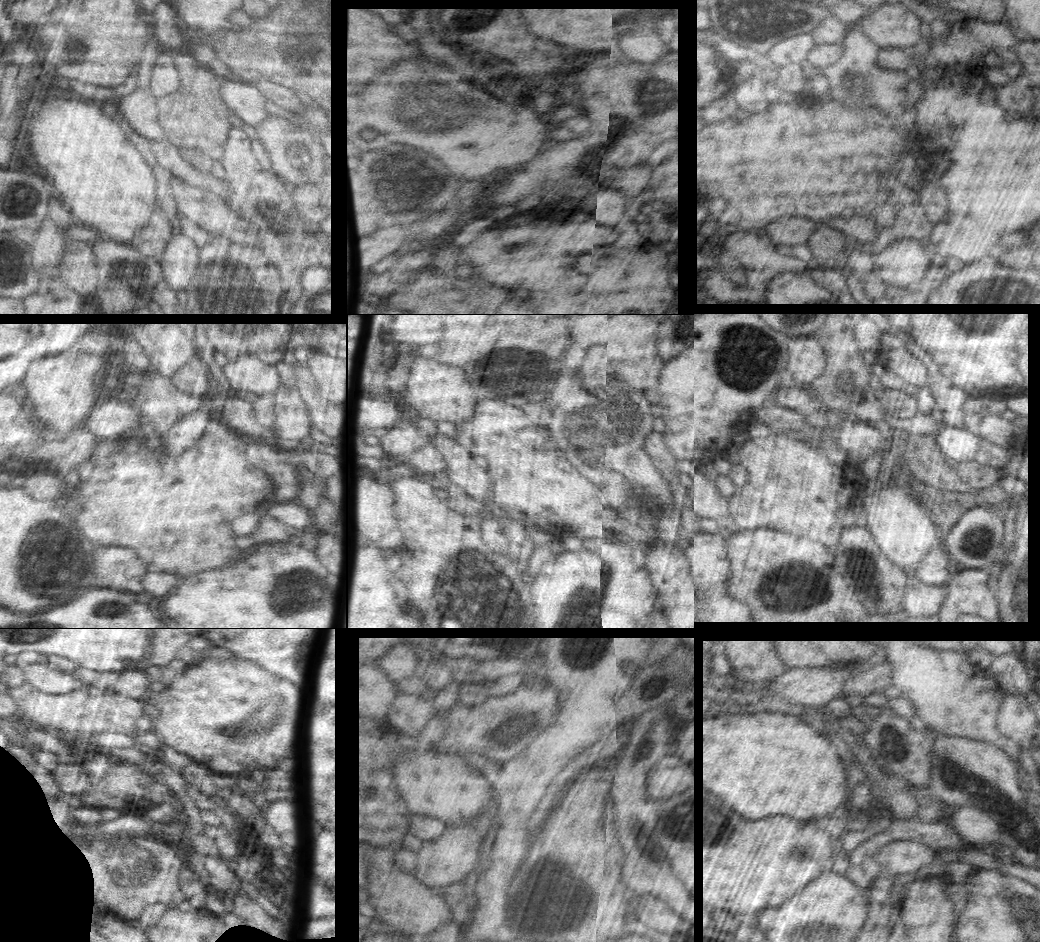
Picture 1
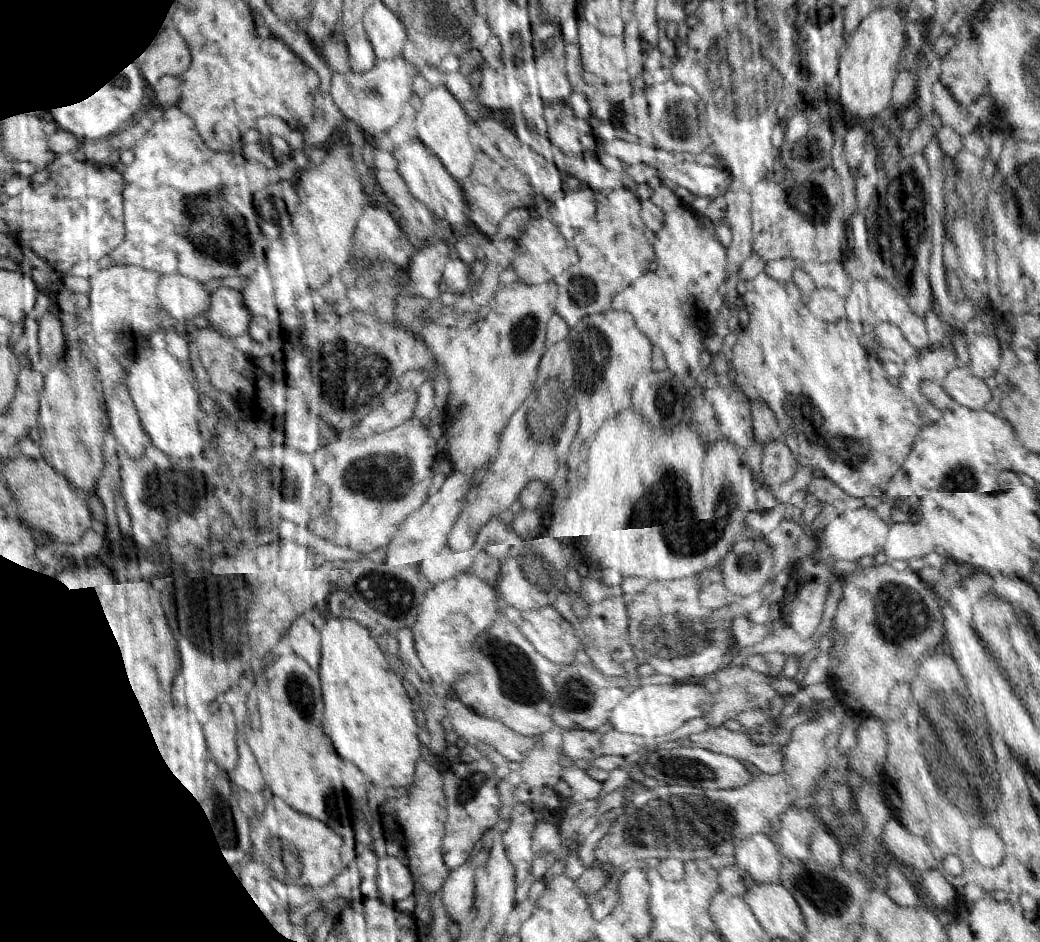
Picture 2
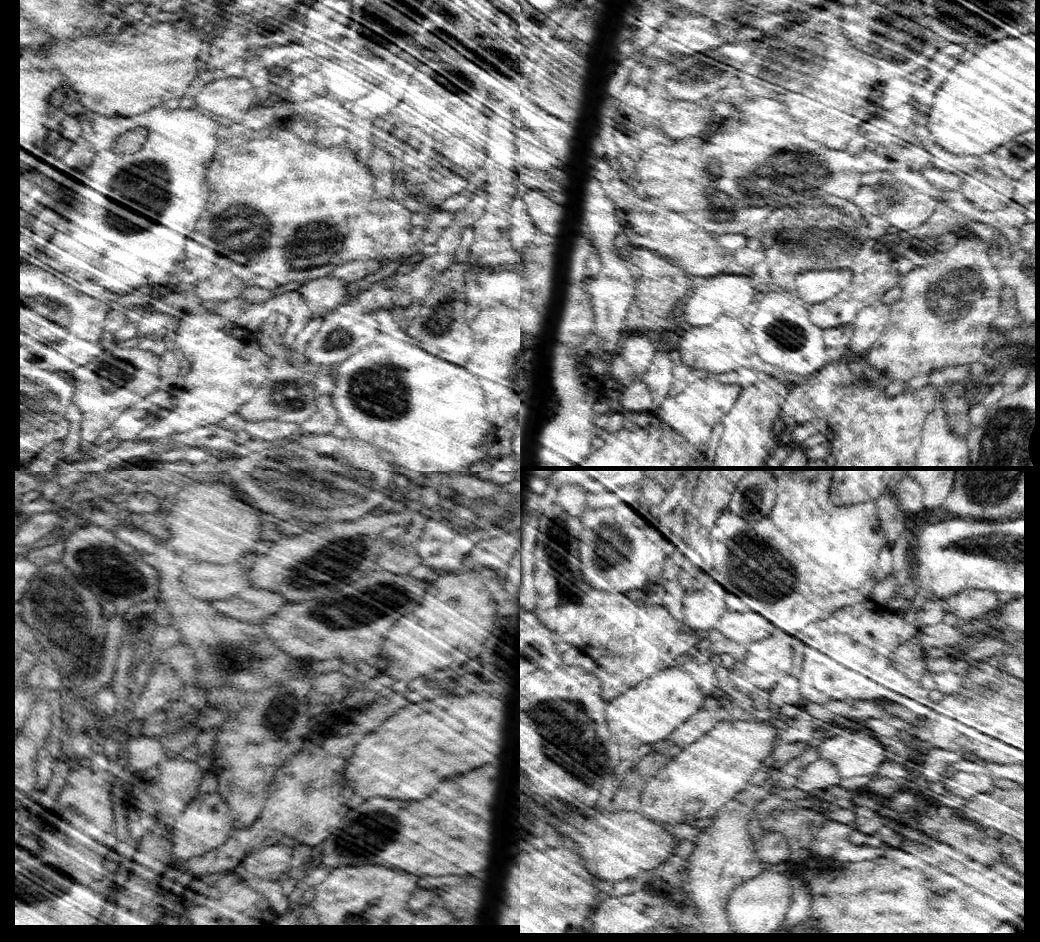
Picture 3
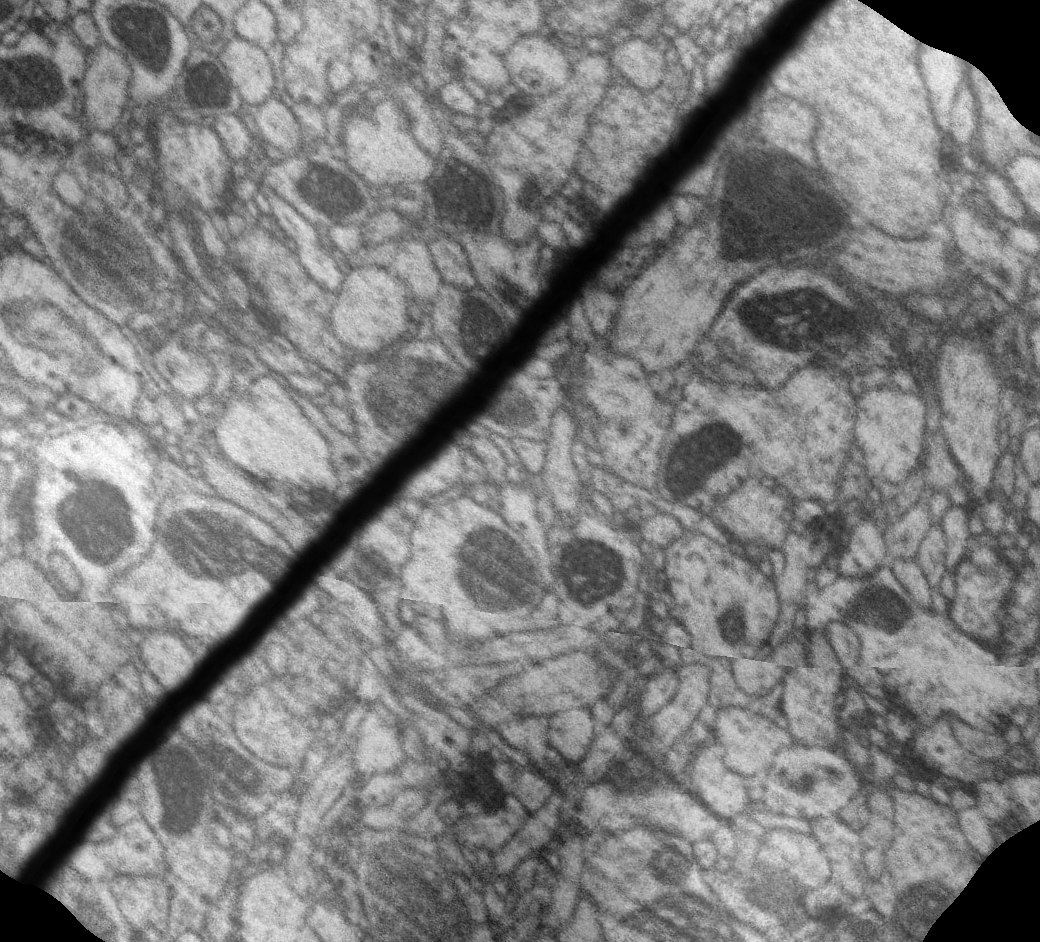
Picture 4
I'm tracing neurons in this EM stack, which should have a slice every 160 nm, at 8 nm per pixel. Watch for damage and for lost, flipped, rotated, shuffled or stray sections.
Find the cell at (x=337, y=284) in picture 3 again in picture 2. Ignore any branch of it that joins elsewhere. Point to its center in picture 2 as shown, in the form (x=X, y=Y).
(x=778, y=467)

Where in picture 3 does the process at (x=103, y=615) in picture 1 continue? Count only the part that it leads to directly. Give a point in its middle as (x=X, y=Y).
(x=1009, y=558)

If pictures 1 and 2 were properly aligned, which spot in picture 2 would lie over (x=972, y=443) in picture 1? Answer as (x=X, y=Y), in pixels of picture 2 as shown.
(x=780, y=719)

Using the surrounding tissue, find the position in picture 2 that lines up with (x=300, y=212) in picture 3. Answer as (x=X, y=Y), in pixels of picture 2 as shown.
(x=832, y=407)

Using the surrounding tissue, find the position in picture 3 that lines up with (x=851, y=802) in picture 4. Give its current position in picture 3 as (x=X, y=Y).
(x=833, y=345)

